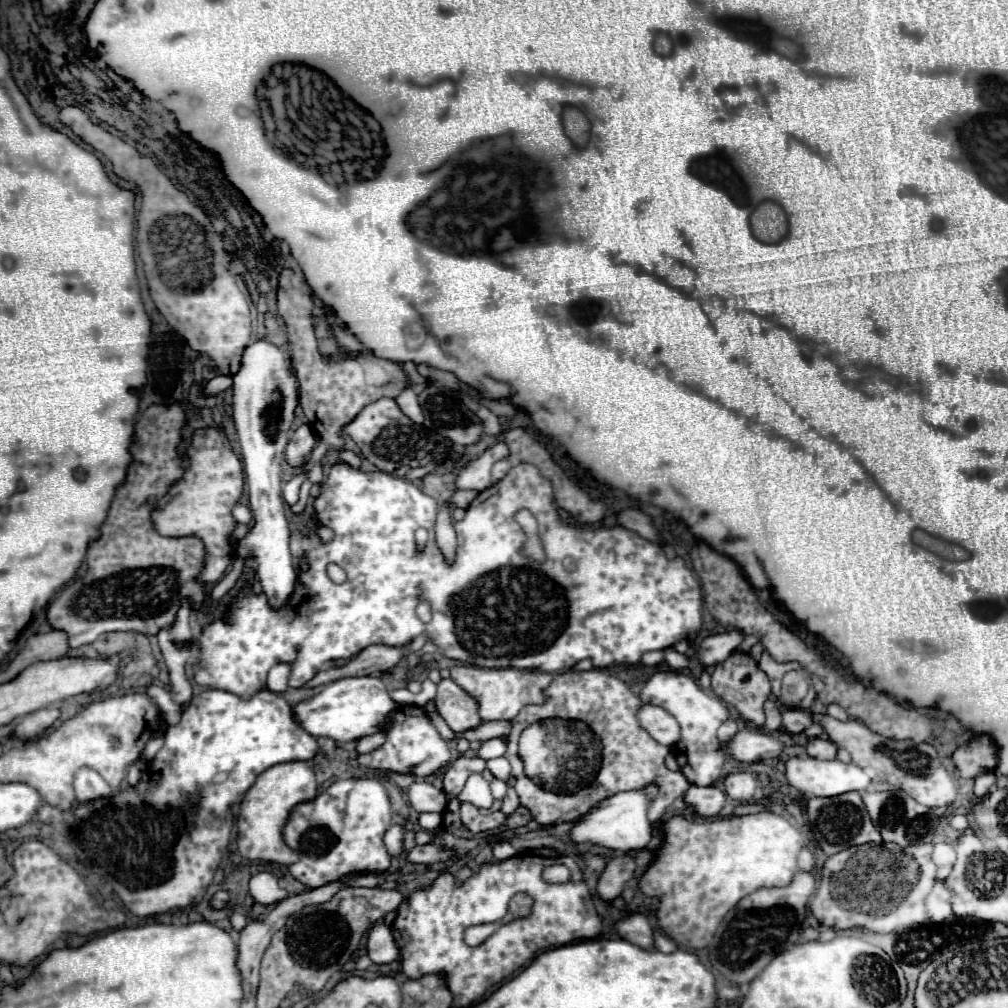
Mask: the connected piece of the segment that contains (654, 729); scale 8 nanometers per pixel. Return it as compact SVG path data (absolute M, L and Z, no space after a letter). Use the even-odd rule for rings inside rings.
M643 704L637 710L637 720L643 730L647 730L659 744L663 744L667 748L673 748L673 742L677 742L677 738L679 738L677 720L659 706Z

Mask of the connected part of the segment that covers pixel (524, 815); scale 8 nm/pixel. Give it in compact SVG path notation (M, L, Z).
M521 806L521 810L515 810L515 812L513 812L513 814L507 818L505 826L507 826L507 828L519 828L519 826L525 826L529 820L531 820L529 810Z

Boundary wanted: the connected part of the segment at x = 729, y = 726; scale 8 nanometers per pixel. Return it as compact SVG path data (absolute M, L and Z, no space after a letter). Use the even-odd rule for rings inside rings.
M725 720L719 726L719 742L727 742L729 738L733 738L733 734L737 734L737 722L735 720Z

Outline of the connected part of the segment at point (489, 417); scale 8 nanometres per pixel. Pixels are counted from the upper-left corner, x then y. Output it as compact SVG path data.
M483 408L483 410L477 410L475 414L477 414L477 416L481 418L481 422L483 422L483 434L485 434L485 436L499 434L499 420L497 420L497 416L495 416L491 410Z

